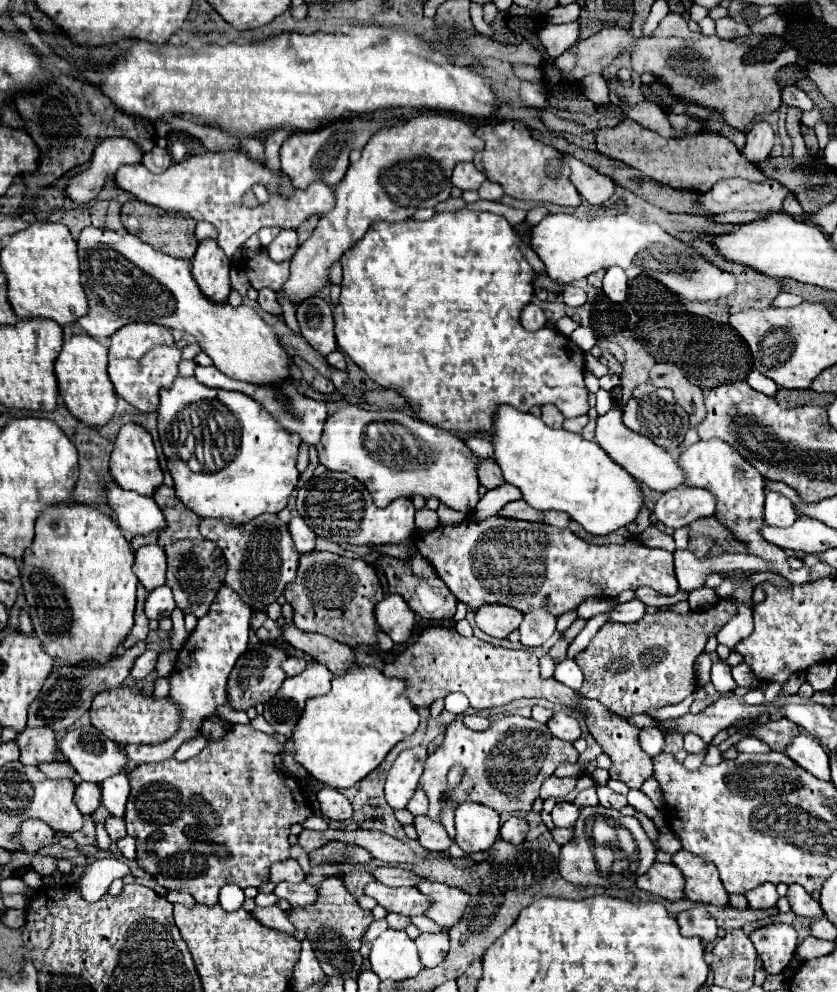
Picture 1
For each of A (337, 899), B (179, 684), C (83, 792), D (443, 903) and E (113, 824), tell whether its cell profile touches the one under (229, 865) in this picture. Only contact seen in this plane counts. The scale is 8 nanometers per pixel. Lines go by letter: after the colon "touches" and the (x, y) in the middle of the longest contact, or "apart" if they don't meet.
A: apart
B: touches (156, 761)
C: apart
D: apart
E: touches (125, 826)

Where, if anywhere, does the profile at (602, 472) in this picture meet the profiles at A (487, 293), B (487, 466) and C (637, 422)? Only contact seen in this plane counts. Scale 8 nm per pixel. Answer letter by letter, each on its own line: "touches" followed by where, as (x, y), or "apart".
A: touches (501, 406)
B: touches (500, 470)
C: apart

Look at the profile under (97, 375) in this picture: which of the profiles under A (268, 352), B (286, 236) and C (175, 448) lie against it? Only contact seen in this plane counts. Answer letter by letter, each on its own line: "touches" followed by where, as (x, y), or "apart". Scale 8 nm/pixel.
A: touches (95, 338)
B: apart
C: apart

